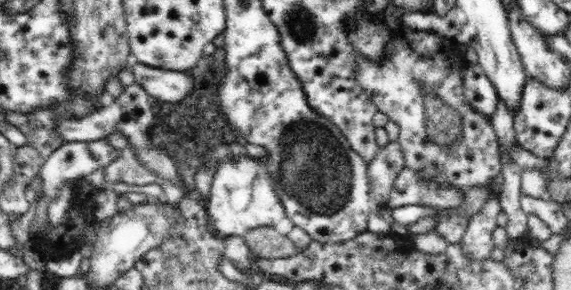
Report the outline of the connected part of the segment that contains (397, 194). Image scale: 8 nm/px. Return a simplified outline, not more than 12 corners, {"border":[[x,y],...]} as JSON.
{"border":[[404,166],[388,195],[390,208],[453,208],[461,189],[422,184]]}

